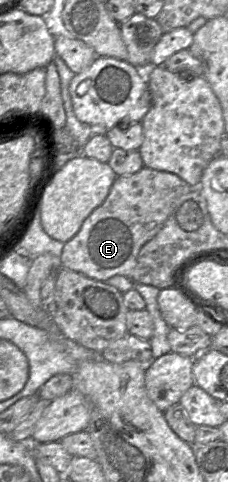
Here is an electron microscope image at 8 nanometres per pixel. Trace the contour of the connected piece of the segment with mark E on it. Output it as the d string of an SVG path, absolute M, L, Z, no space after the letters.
M147 167L133 174L117 176L105 201L84 220L77 234L64 243L60 266L102 282L115 275L131 278L142 246L160 231L172 211L172 203L192 190L179 176Z

